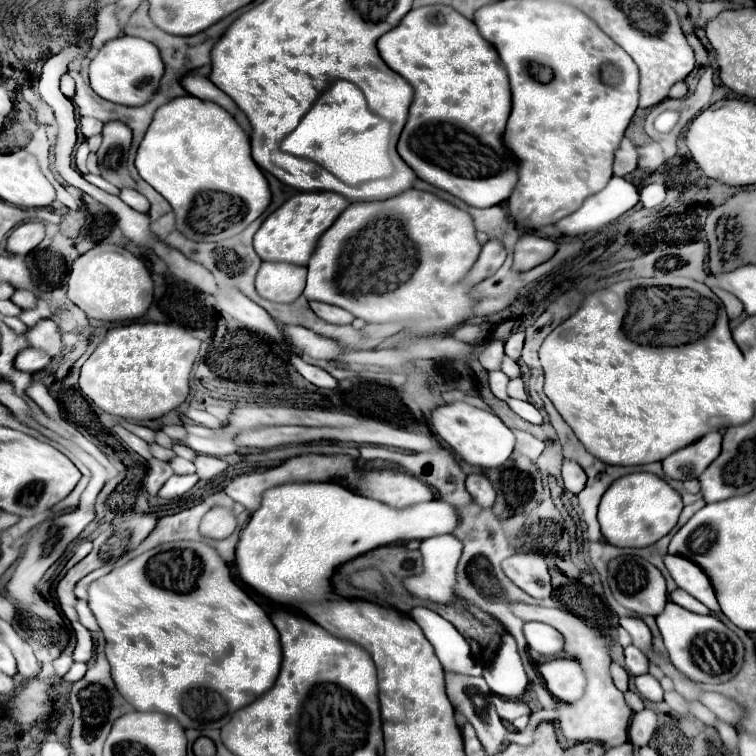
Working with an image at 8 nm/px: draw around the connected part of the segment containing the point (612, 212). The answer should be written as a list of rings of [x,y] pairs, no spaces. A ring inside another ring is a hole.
[[[614,176],[604,190],[586,198],[586,202],[570,216],[562,218],[556,228],[566,236],[578,236],[598,230],[638,204],[638,188],[626,178]]]

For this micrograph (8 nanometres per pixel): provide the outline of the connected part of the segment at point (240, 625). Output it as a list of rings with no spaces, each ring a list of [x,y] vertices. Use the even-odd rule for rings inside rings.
[[[190,540],[168,542],[168,544],[160,544],[148,552],[132,558],[124,566],[114,568],[110,574],[106,574],[106,576],[102,576],[90,584],[88,604],[90,604],[92,614],[98,620],[98,626],[102,630],[104,638],[106,638],[106,656],[108,656],[108,662],[112,666],[112,676],[114,676],[114,684],[116,684],[118,692],[122,692],[122,696],[136,710],[142,710],[142,712],[154,710],[154,712],[168,714],[168,716],[176,718],[182,728],[198,728],[198,730],[222,728],[236,710],[244,708],[246,704],[250,704],[258,696],[262,696],[274,684],[274,680],[280,672],[282,648],[278,644],[278,630],[274,628],[274,624],[270,624],[268,614],[252,598],[248,598],[248,594],[244,590],[240,590],[232,582],[230,570],[226,566],[226,562],[220,558],[220,554],[204,542],[190,542]]]

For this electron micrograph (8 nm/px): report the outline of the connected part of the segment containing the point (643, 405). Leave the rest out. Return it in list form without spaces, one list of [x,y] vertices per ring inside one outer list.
[[[624,280],[588,294],[582,306],[556,326],[540,346],[540,362],[546,376],[544,394],[552,400],[578,440],[582,440],[584,448],[606,464],[638,466],[660,462],[712,430],[748,422],[754,416],[754,406],[740,382],[738,370],[744,356],[732,340],[728,320],[716,320],[714,328],[692,344],[670,348],[642,346],[628,340],[622,330],[628,292],[630,280]]]

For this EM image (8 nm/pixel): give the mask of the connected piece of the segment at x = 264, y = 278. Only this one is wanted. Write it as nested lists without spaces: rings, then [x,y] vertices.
[[[264,262],[256,274],[256,292],[272,302],[294,302],[306,284],[306,266]]]

